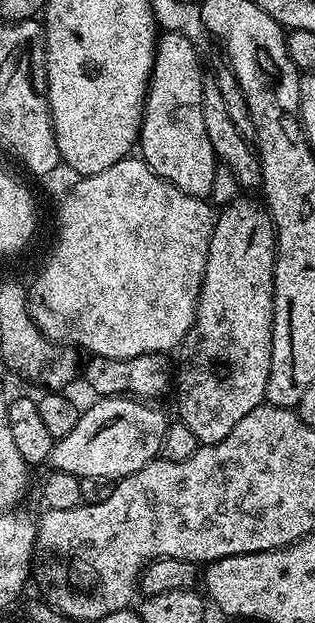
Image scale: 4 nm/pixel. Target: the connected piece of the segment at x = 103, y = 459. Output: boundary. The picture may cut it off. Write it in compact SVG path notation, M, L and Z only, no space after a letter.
M129 394L108 395L99 398L82 411L80 421L76 421L76 425L72 429L72 433L68 433L68 437L57 440L55 442L52 453L48 460L49 466L55 471L63 471L64 473L72 473L78 479L84 480L88 477L96 477L97 479L108 479L117 481L123 479L125 475L136 473L140 469L144 469L144 465L154 462L156 456L162 450L162 438L168 426L168 418L158 407L150 401L143 401L141 398L131 397Z

